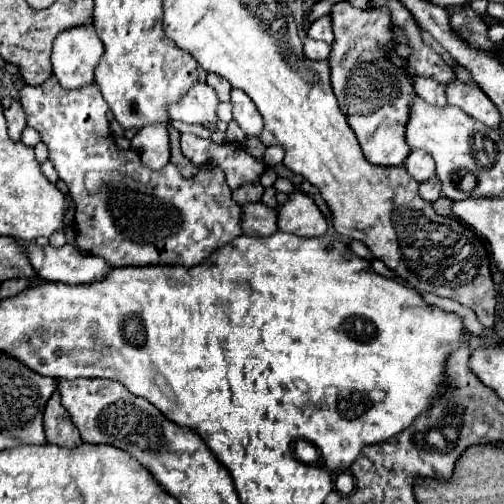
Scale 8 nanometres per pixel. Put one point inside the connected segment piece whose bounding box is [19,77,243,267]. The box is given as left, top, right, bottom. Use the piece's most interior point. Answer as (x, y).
(125, 213)

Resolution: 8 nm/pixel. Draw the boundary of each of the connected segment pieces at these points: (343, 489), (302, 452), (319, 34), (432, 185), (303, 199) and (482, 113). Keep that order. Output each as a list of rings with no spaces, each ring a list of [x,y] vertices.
[[[339,473],[339,477],[335,479],[335,487],[339,493],[347,495],[349,491],[353,491],[353,477],[349,473]]]
[[[299,439],[299,441],[295,443],[295,457],[306,464],[318,463],[320,455],[315,447],[310,441]]]
[[[327,15],[327,17],[321,17],[321,19],[317,19],[311,27],[309,27],[309,31],[307,31],[307,37],[311,37],[311,39],[321,39],[321,41],[325,41],[325,43],[333,43],[333,31],[331,31],[331,17]]]
[[[433,177],[433,179],[429,179],[429,181],[423,181],[423,183],[419,185],[419,195],[421,195],[425,201],[435,203],[435,201],[441,197],[441,181],[439,181],[439,177]]]
[[[295,191],[289,195],[289,201],[279,207],[279,229],[297,237],[321,237],[327,231],[327,221],[311,197],[303,195],[301,191]]]
[[[455,79],[451,85],[447,85],[447,101],[449,105],[455,105],[467,115],[475,117],[489,129],[501,129],[499,109],[491,105],[491,99],[477,85],[465,85]]]

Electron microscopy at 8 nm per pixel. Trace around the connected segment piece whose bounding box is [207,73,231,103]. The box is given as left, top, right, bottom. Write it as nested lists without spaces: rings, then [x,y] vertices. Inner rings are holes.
[[[209,73],[209,75],[207,75],[207,85],[215,89],[219,101],[225,101],[225,103],[227,103],[227,101],[231,99],[231,85],[229,85],[223,77],[217,77],[217,75]]]

